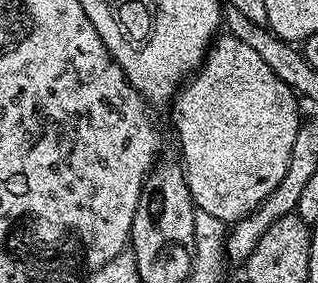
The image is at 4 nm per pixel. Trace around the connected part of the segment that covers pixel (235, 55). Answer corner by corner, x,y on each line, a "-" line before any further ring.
227,33
217,34
203,63
190,81
176,92
171,104
172,119
176,122
176,139
180,142
178,155
197,211
210,213
210,217
218,217
225,225
231,225
250,214
262,200
274,193
274,189
278,189
282,177
286,177
294,137
298,137
302,122
300,107
296,102
296,92
272,72
270,65
266,65
266,61
262,61
262,57
258,57
250,45

